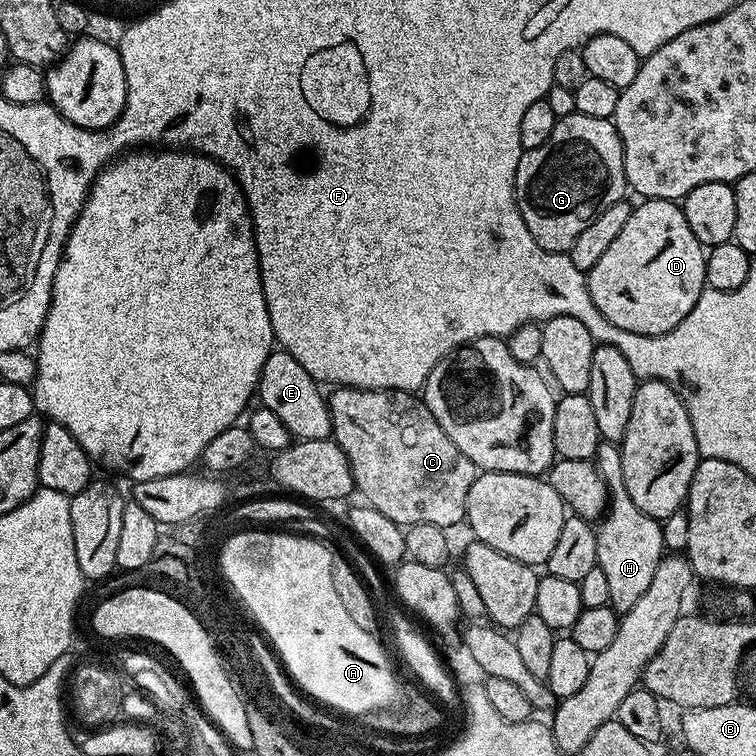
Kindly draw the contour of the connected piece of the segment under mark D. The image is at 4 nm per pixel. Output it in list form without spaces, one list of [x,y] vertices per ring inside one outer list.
[[[644,200],[632,209],[626,227],[619,232],[618,238],[594,262],[594,266],[586,274],[586,283],[590,298],[604,317],[614,326],[622,330],[630,330],[643,336],[666,334],[678,326],[694,310],[694,302],[704,293],[704,261],[706,259],[705,245],[694,238],[694,230],[686,223],[684,209],[674,200]]]

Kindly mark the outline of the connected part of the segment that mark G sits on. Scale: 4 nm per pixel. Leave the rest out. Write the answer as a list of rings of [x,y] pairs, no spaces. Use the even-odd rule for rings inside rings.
[[[581,112],[559,117],[550,138],[542,146],[521,151],[516,171],[516,205],[538,246],[547,252],[567,253],[574,246],[574,238],[614,202],[625,199],[628,183],[624,177],[624,155],[618,130],[611,120],[590,118]]]

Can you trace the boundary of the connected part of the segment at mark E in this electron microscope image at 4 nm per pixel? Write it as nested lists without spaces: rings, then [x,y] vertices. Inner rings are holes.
[[[274,350],[266,358],[264,369],[260,372],[258,400],[263,407],[269,408],[278,418],[282,418],[282,426],[297,441],[326,440],[332,434],[332,419],[328,409],[325,393],[320,393],[321,385],[315,375],[302,367],[302,362],[283,350]]]

